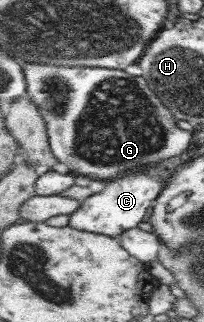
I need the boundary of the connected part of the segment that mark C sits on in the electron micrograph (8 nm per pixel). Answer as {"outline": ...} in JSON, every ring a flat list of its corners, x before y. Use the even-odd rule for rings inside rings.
{"outline":[[148,169,124,174,119,178,106,182,101,192,91,195,87,200,83,200,83,206,79,207,74,214,70,215,68,225,94,233,109,235,118,238,124,231,138,227,148,209,154,207,160,194,168,185,160,177,152,177]]}

